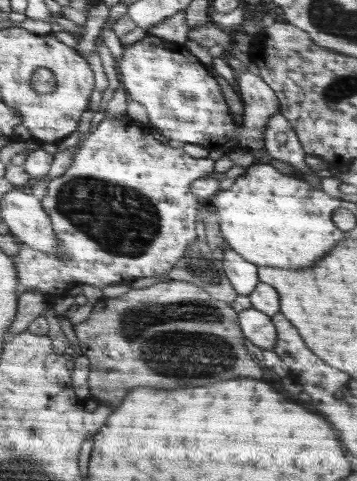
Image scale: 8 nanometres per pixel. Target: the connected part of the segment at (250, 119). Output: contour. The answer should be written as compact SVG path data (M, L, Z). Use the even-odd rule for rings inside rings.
M147 31L141 40L124 46L116 68L129 100L140 102L146 108L150 128L164 137L201 145L211 152L227 154L239 150L245 154L265 156L267 127L275 113L279 113L280 100L262 77L249 71L236 73L236 91L245 108L241 126L237 126L229 114L221 86L187 50L186 44L172 43Z

